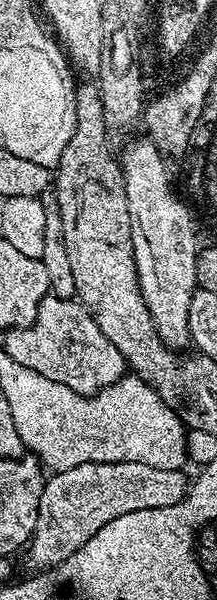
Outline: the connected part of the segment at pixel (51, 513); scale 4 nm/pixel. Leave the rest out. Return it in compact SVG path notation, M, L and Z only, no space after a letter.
M89 462L51 473L46 479L44 496L40 496L36 532L28 543L31 571L59 566L116 516L144 512L144 508L168 508L184 500L188 479L182 473L178 468L156 468L143 462Z

